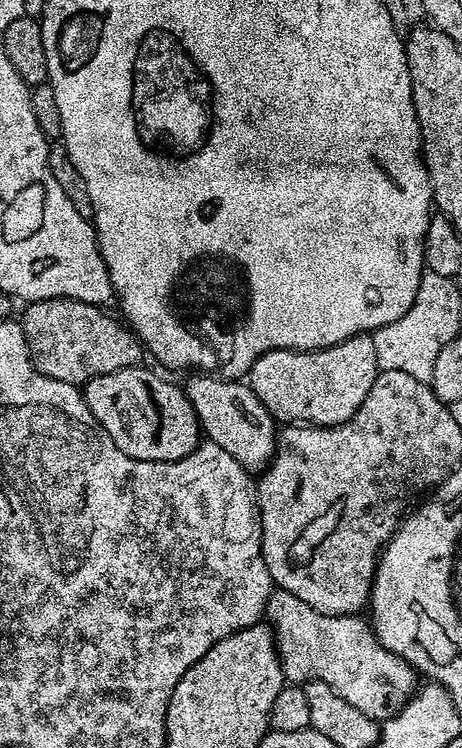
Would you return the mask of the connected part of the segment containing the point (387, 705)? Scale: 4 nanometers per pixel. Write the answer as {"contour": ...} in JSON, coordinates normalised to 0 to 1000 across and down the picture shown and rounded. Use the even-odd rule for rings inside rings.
{"contour":[[[591,790],[580,802],[576,820],[578,833],[584,836],[595,852],[597,866],[606,873],[606,889],[615,893],[615,906],[626,916],[656,917],[673,909],[706,912],[758,944],[766,944],[801,961],[829,965],[857,957],[879,945],[883,937],[905,924],[905,900],[900,894],[879,886],[861,874],[835,869],[827,858],[805,844],[803,833],[794,828],[768,824],[716,824],[680,816],[680,810],[662,810],[654,799],[626,791]]]}

